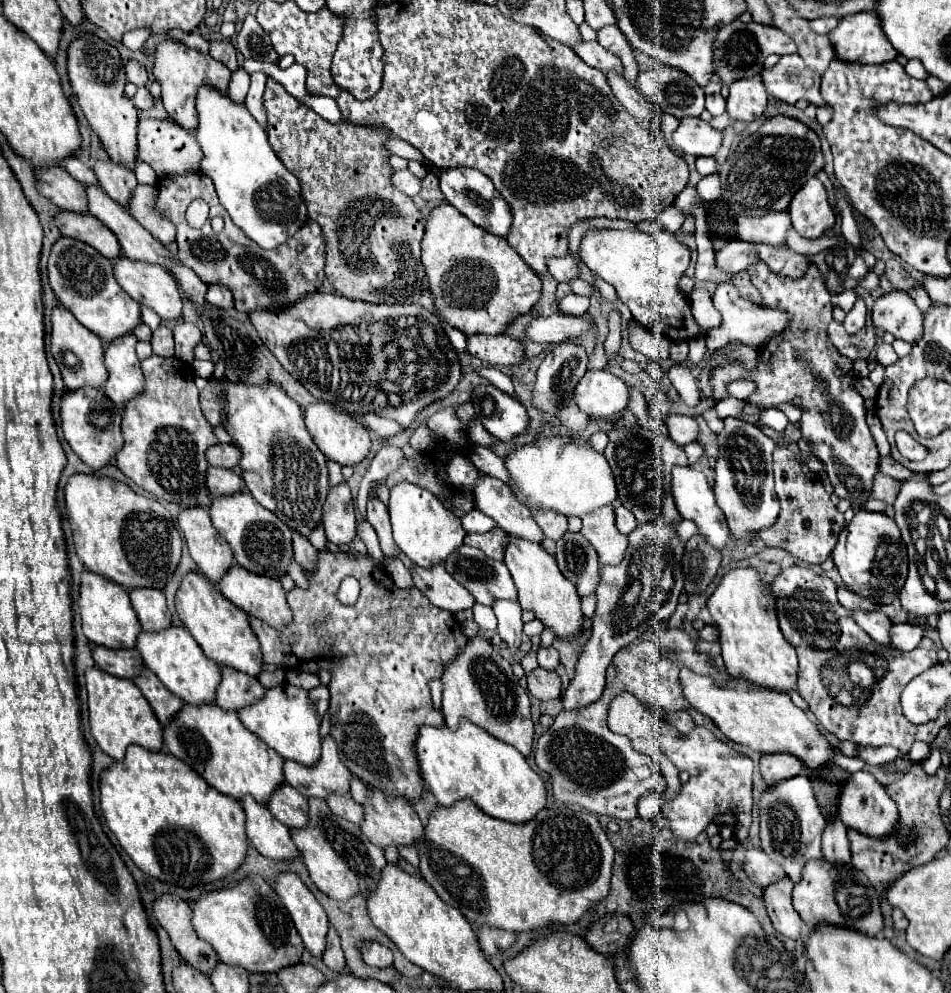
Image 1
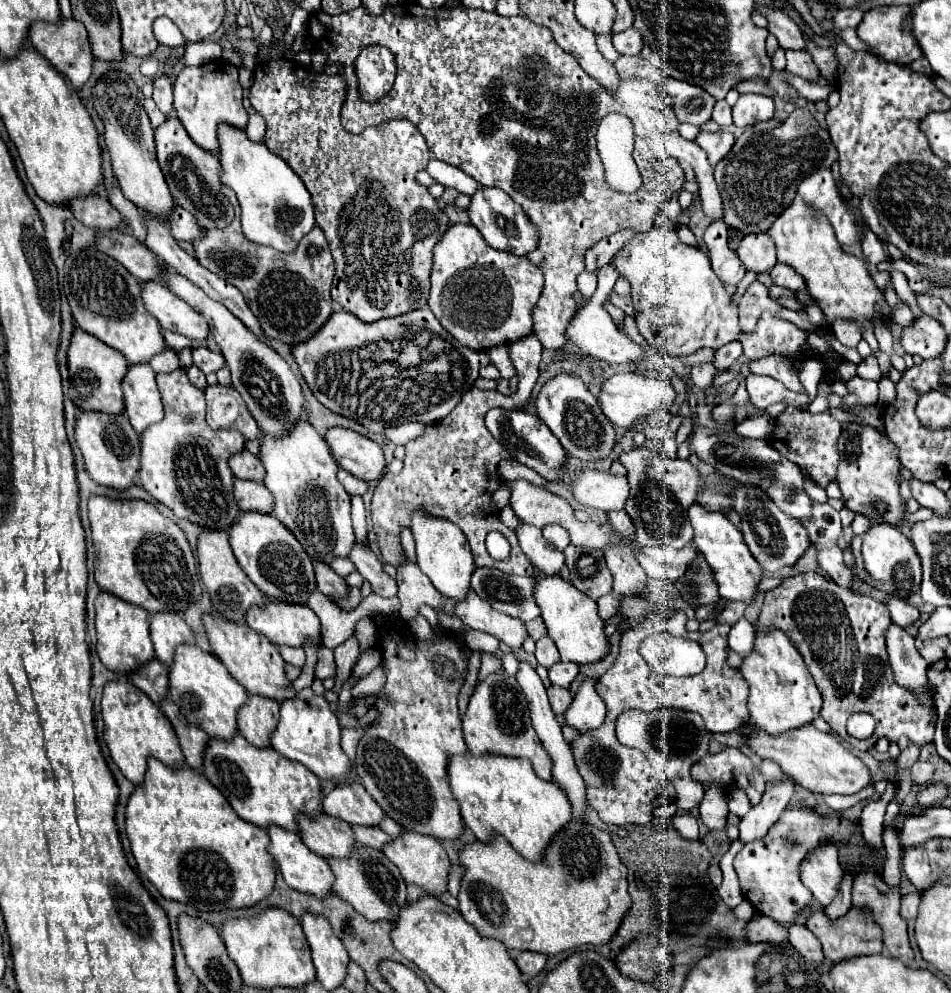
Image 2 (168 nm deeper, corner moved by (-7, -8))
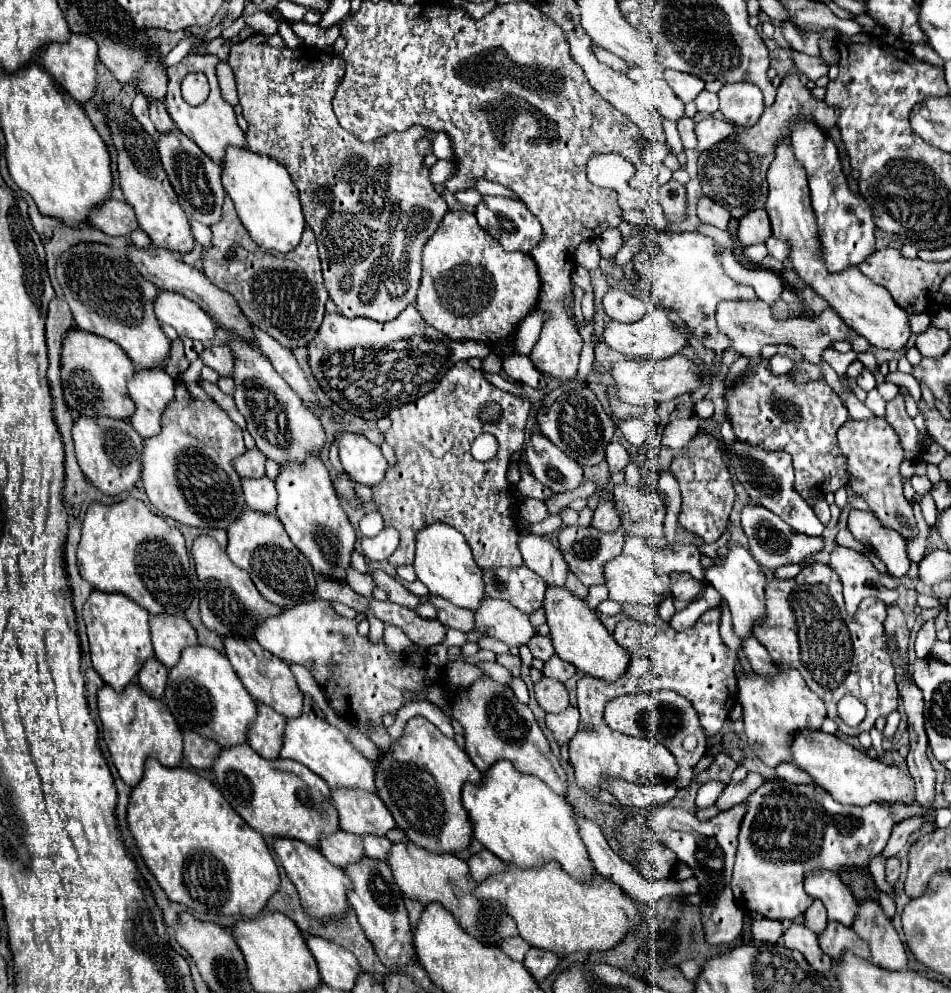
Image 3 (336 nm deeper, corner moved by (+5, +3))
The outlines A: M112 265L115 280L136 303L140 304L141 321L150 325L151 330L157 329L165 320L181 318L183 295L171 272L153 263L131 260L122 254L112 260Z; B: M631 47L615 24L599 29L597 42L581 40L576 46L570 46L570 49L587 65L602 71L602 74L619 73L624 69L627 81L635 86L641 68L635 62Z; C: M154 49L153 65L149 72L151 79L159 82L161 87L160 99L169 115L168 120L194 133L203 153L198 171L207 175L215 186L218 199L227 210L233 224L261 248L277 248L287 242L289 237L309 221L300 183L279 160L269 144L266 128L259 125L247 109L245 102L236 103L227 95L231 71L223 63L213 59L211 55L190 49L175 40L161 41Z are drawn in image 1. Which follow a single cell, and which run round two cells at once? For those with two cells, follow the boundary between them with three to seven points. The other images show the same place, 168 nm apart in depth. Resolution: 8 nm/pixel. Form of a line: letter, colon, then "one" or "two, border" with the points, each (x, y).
A: two, border (140, 306), (145, 304), (163, 321)
B: two, border (596, 42), (606, 50), (614, 53), (620, 60), (623, 68)
C: two, border (225, 92), (210, 85), (202, 85), (197, 89), (194, 104), (197, 122), (192, 130)

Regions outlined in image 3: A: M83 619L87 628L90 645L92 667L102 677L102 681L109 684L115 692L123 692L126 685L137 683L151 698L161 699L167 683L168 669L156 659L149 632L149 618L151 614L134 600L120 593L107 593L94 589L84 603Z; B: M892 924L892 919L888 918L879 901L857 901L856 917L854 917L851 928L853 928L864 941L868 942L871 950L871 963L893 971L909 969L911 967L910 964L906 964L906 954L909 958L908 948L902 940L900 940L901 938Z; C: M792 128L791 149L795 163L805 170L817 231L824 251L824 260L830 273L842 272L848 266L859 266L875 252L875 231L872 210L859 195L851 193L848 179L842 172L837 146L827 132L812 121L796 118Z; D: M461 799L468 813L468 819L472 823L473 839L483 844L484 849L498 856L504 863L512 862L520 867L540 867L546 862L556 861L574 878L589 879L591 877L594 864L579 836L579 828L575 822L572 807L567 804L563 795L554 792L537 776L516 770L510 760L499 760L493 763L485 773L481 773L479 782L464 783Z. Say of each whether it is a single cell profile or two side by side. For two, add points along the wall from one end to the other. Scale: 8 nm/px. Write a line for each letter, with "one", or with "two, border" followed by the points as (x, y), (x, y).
A: two, border (154, 657), (150, 657), (141, 666), (134, 681)
B: one
C: one
D: one

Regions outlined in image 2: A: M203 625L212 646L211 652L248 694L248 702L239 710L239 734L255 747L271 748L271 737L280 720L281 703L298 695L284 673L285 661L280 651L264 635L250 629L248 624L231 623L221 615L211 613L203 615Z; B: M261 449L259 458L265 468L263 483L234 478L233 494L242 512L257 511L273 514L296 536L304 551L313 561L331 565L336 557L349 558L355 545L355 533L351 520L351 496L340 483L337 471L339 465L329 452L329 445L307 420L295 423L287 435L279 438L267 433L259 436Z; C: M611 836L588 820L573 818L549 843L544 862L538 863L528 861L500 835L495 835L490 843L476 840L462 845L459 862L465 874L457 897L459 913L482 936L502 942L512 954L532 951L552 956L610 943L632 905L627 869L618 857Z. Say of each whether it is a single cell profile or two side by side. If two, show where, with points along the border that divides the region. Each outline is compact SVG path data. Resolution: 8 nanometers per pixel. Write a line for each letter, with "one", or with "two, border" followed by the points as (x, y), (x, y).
A: two, border (248, 694), (258, 694), (274, 698), (280, 704)
B: two, border (263, 483), (273, 498), (272, 513)
C: one

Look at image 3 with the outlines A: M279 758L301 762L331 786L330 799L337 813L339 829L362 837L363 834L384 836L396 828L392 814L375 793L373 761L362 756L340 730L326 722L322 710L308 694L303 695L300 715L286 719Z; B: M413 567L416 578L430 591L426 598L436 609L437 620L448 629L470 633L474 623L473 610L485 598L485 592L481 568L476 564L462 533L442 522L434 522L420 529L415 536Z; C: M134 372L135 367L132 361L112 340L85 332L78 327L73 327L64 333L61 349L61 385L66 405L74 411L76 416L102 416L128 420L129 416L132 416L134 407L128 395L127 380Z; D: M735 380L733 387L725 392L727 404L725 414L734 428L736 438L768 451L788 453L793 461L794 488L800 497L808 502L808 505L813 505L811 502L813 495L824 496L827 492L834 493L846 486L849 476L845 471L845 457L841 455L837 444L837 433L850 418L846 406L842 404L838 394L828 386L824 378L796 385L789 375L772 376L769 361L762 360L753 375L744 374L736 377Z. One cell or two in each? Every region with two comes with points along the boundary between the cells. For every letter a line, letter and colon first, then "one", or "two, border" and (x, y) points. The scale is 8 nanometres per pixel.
A: two, border (331, 787), (360, 787), (374, 793)
B: two, border (430, 593), (441, 595), (455, 605), (469, 608), (472, 611)
C: one
D: one

